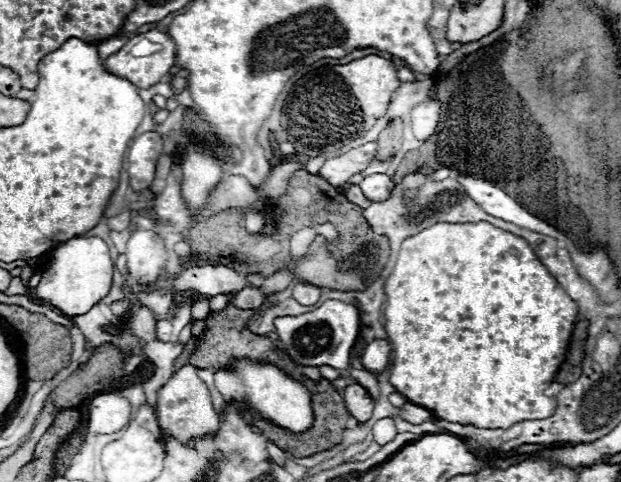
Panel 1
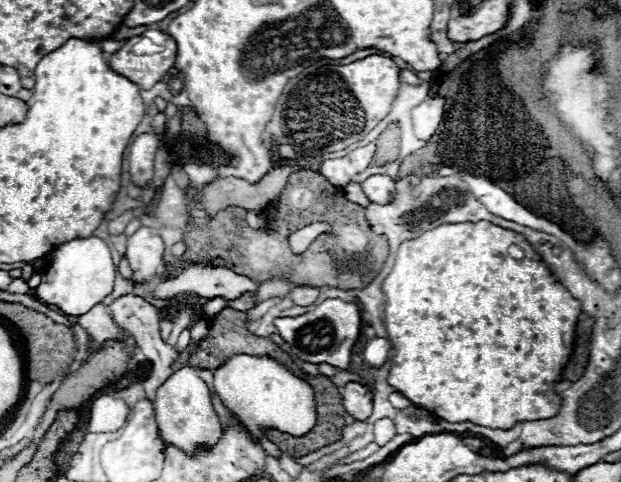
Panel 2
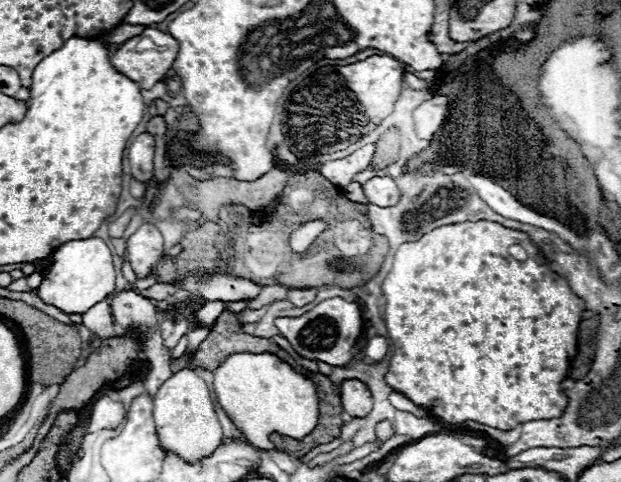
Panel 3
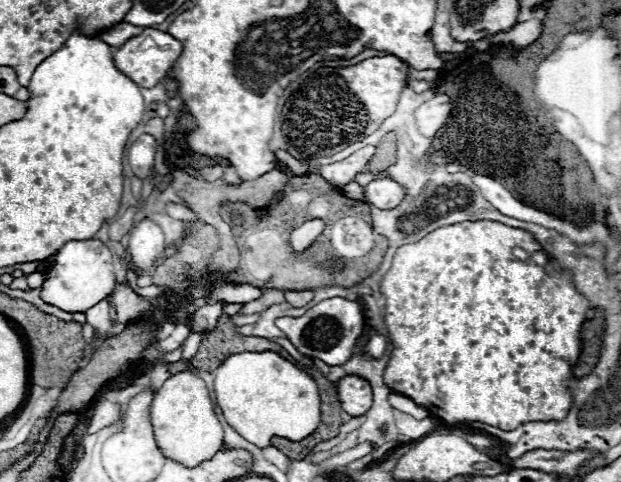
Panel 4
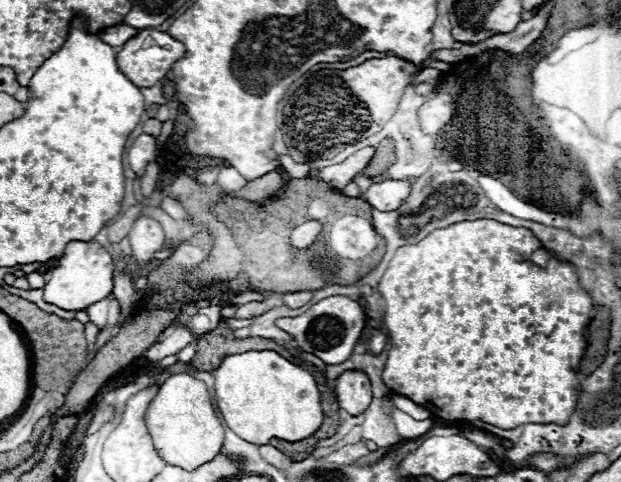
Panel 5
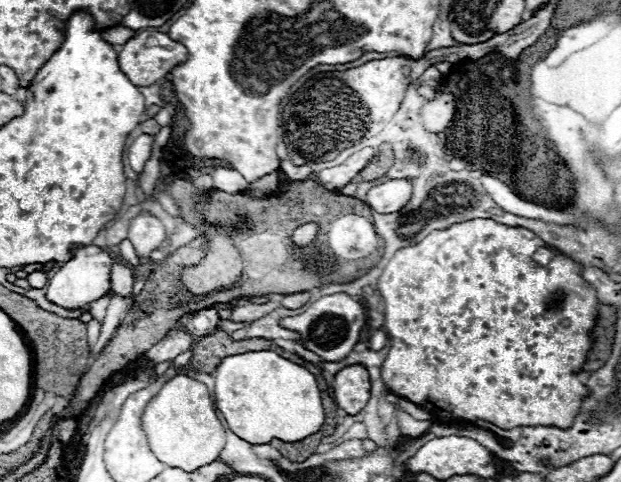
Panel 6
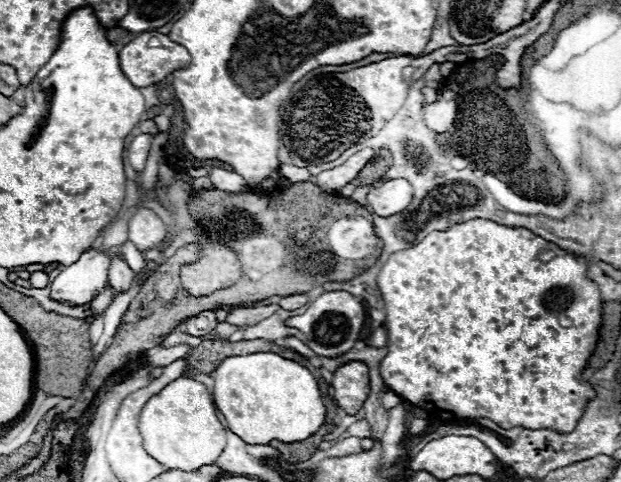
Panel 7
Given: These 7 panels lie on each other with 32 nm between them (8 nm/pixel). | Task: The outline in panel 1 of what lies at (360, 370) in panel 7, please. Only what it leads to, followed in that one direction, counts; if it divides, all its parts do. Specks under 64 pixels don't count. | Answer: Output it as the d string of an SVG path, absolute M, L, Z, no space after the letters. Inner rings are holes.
M350 384L344 388L344 402L346 402L348 412L358 422L366 422L372 416L374 402L372 402L370 394L366 392L366 388L362 388L360 384Z

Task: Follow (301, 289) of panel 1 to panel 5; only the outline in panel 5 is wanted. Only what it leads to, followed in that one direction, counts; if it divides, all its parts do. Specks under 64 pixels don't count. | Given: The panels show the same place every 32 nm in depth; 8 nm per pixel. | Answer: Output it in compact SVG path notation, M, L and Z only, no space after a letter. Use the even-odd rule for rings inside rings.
M306 290L306 292L286 292L284 294L284 304L288 304L290 308L300 308L306 302L310 302L310 298L312 298L310 290Z

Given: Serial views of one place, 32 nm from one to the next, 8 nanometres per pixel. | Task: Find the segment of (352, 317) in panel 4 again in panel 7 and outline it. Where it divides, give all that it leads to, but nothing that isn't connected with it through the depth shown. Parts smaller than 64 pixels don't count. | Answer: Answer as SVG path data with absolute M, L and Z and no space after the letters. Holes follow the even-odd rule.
M326 292L316 298L302 316L288 318L284 324L300 330L306 336L306 346L318 356L336 358L348 352L360 338L360 330L364 324L364 306L348 292Z

